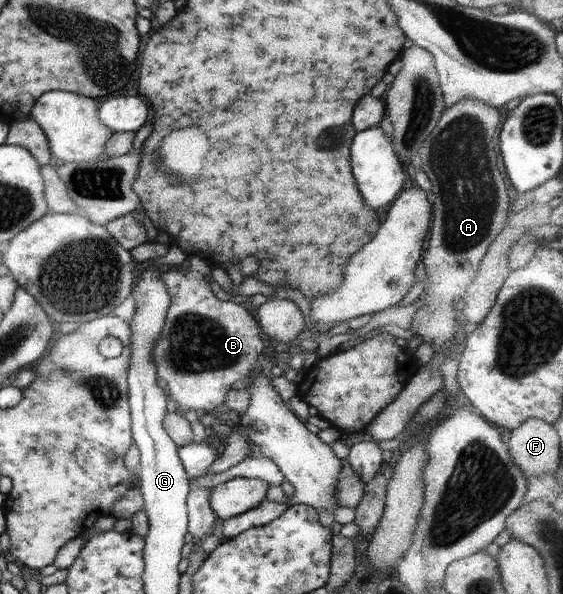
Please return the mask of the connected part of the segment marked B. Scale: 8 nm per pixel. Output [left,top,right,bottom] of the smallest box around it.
[151,256,264,417]

